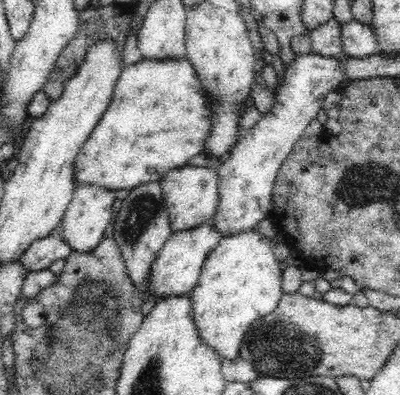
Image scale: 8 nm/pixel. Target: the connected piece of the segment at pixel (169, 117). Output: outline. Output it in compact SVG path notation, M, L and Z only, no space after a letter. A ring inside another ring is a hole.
M186 55L177 59L142 57L131 65L125 65L108 110L92 130L74 162L76 182L92 183L117 191L159 181L170 169L188 165L194 156L206 152L206 140L210 138L214 118L212 114L212 99Z

